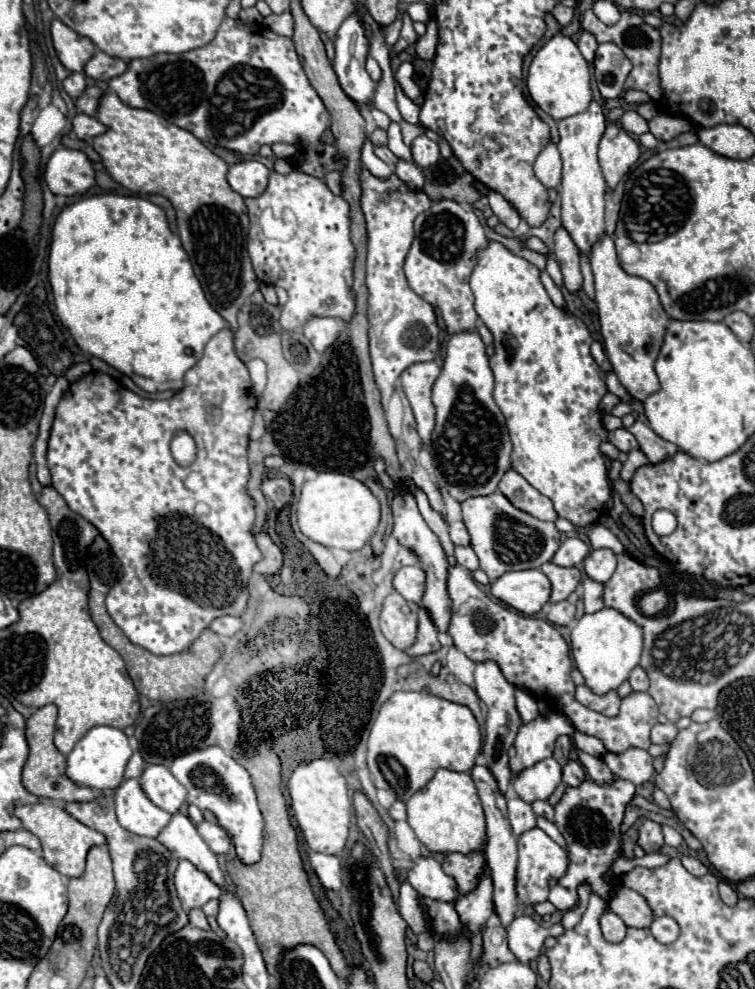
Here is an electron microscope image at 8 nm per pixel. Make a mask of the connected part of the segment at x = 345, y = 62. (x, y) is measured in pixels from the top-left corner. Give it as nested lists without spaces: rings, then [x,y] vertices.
[[[357,14],[349,16],[339,28],[335,38],[335,50],[337,56],[333,62],[333,70],[339,78],[343,92],[359,106],[359,110],[369,108],[377,84],[365,70],[369,40],[365,38]]]

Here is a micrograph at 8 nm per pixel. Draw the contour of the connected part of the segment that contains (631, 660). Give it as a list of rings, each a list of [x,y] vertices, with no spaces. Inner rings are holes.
[[[603,608],[593,614],[583,614],[571,630],[571,652],[575,666],[581,670],[585,684],[595,694],[607,694],[627,680],[629,672],[639,664],[643,648],[643,630],[633,620],[627,620],[615,608]]]

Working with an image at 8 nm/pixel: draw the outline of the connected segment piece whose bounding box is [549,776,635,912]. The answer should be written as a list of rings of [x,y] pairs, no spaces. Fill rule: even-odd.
[[[613,776],[611,784],[597,784],[593,780],[585,780],[579,788],[567,788],[561,802],[555,806],[555,824],[559,832],[567,840],[569,850],[569,870],[563,878],[557,880],[557,884],[549,892],[549,902],[561,910],[567,912],[577,904],[577,886],[581,882],[589,882],[593,886],[593,892],[597,892],[603,898],[613,896],[613,888],[603,880],[603,874],[609,870],[613,860],[621,854],[621,820],[625,806],[635,796],[635,784],[629,780],[619,780]]]

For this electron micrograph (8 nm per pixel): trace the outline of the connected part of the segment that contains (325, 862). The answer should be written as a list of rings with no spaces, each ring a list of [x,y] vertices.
[[[311,852],[311,866],[317,872],[321,884],[327,890],[339,890],[343,880],[341,880],[341,860],[337,856],[331,854],[319,854],[319,852]]]

